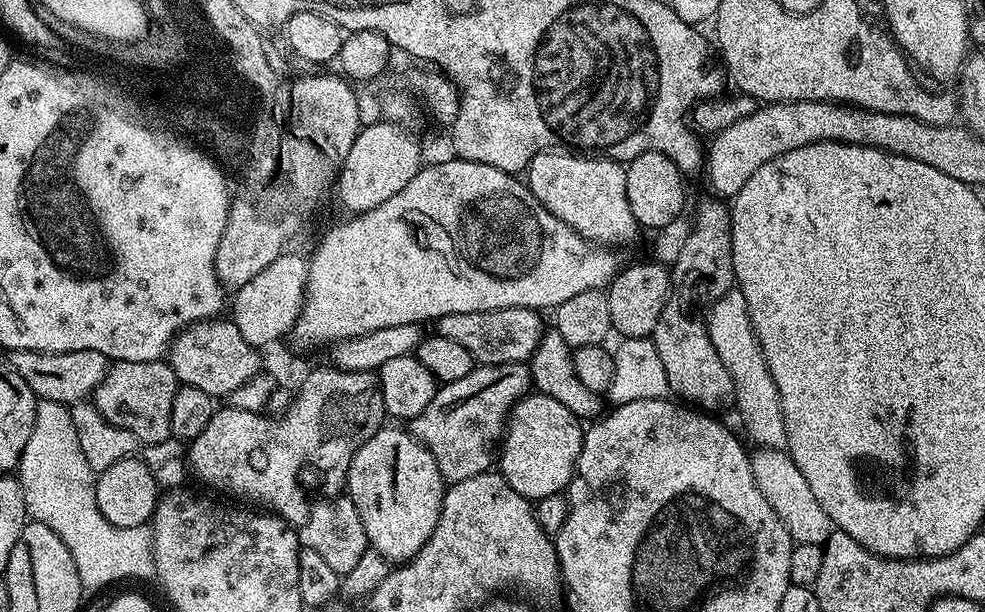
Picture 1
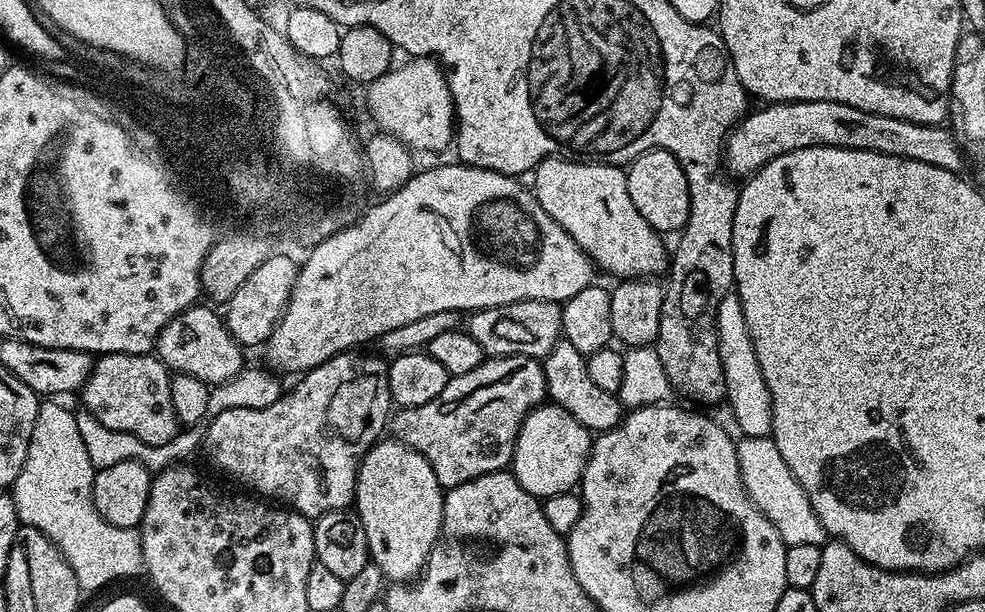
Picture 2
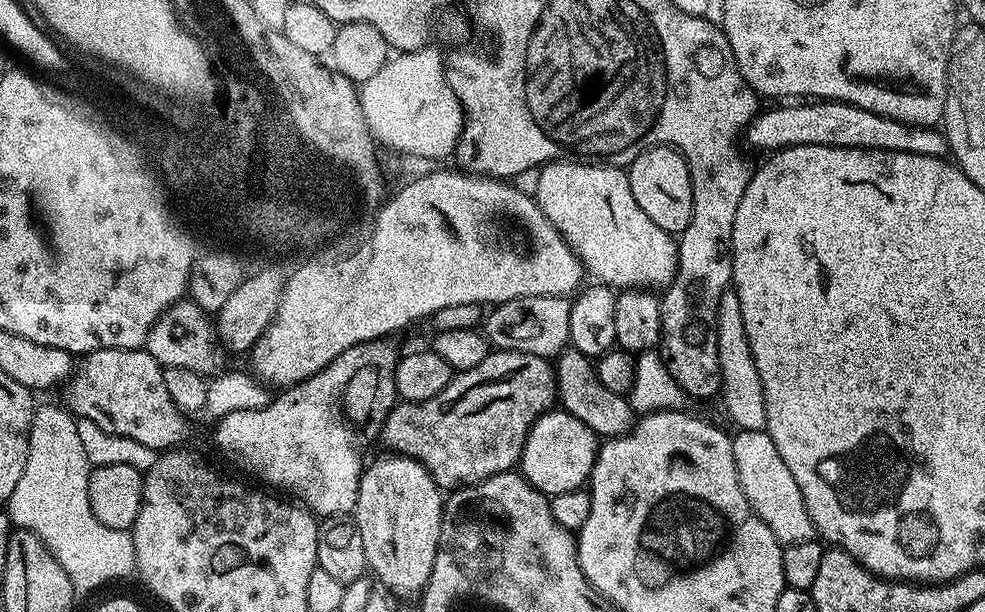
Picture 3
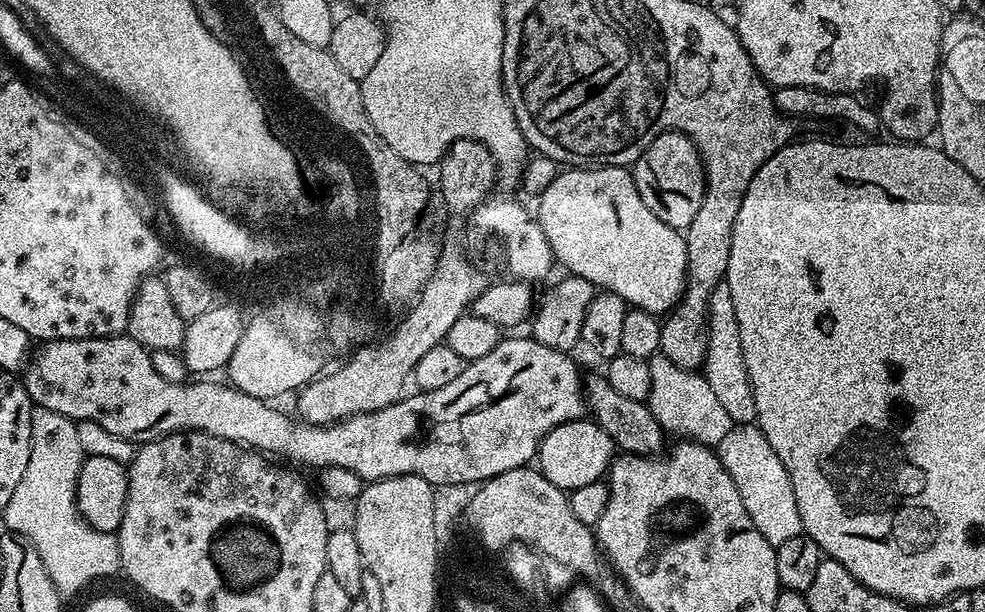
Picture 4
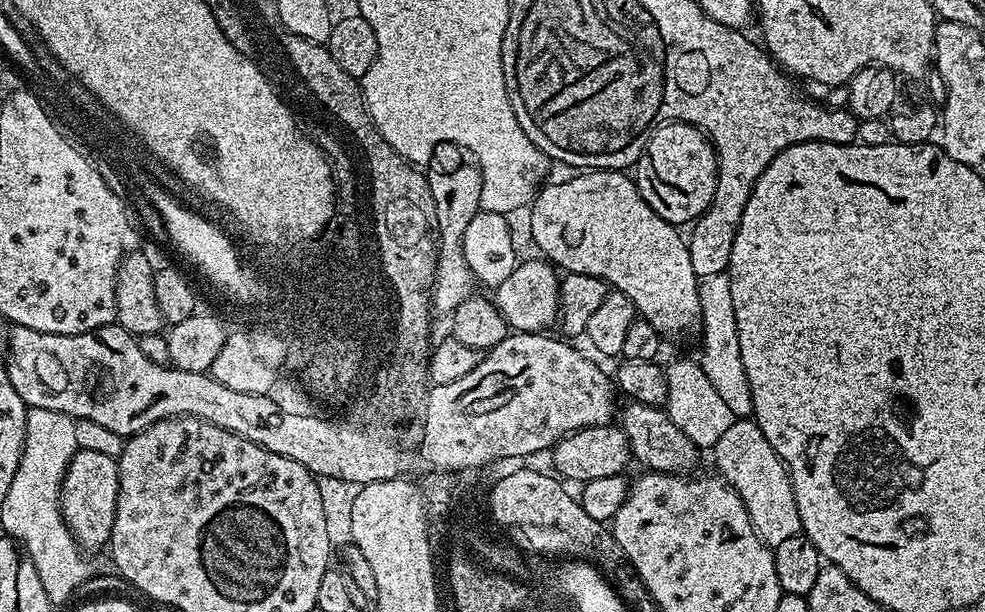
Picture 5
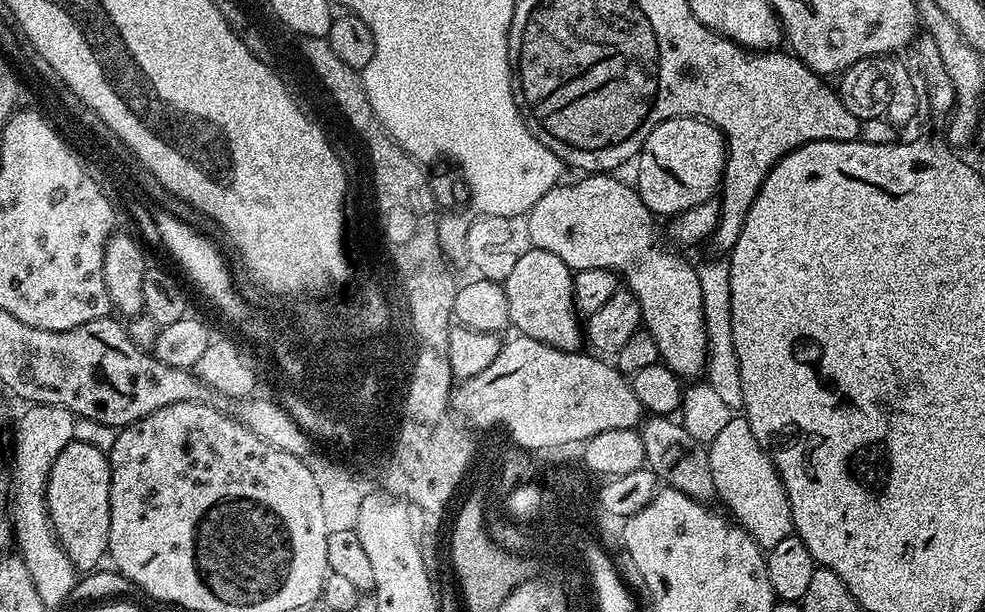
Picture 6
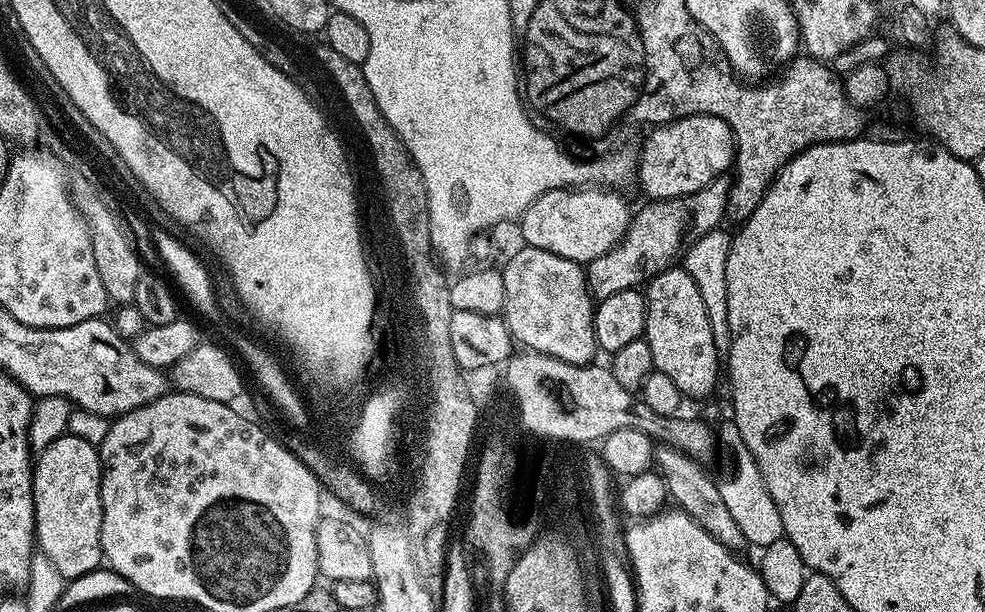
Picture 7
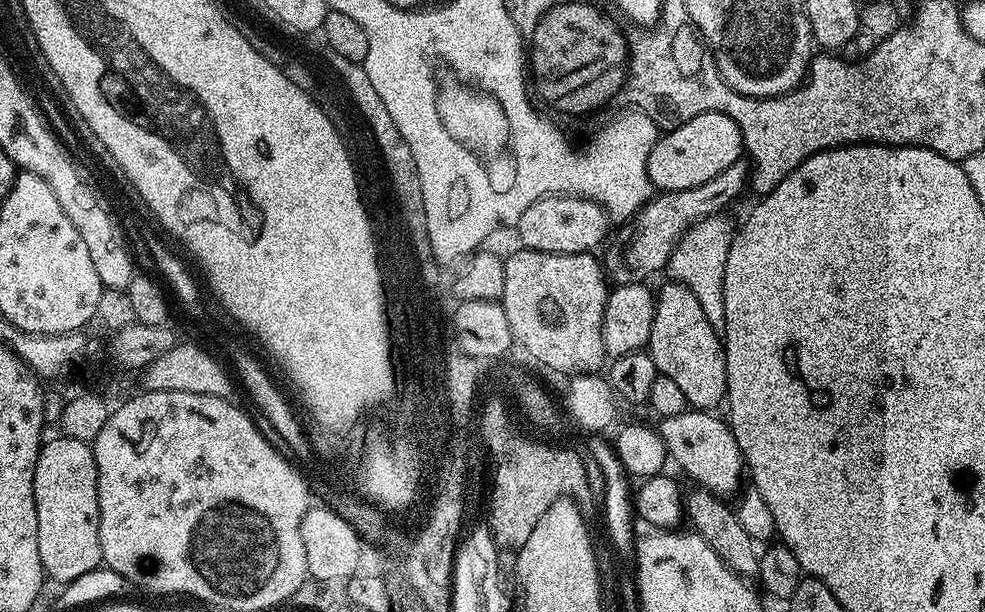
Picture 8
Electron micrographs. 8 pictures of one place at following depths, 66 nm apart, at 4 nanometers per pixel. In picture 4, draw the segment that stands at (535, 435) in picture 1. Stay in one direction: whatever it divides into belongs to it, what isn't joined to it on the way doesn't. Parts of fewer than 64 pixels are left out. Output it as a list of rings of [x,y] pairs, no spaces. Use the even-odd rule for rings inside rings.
[[[571,420],[562,426],[554,426],[554,430],[550,430],[542,438],[538,449],[538,471],[547,480],[554,482],[554,486],[565,490],[590,486],[590,482],[605,479],[617,452],[610,434],[606,434],[606,430],[602,430],[602,426],[598,426],[595,420]]]

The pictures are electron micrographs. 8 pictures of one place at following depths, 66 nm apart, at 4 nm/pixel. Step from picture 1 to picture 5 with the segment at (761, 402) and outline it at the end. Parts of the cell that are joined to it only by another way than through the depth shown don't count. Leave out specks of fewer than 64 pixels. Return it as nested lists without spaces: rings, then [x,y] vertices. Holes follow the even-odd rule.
[[[719,272],[718,274],[710,274],[703,277],[699,281],[700,285],[700,305],[703,310],[703,318],[701,320],[700,336],[704,344],[702,348],[702,356],[698,358],[698,362],[702,367],[704,374],[709,381],[714,384],[714,389],[719,393],[719,397],[724,401],[737,419],[745,419],[752,413],[753,396],[750,394],[749,379],[746,376],[745,366],[742,363],[741,351],[739,349],[737,318],[734,317],[734,297],[731,295],[730,282],[728,281],[727,272]]]

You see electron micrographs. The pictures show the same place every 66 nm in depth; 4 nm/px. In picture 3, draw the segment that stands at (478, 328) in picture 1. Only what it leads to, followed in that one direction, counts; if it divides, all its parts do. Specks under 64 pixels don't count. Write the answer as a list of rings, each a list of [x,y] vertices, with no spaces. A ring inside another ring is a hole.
[[[523,296],[497,304],[486,316],[482,331],[496,350],[526,352],[545,358],[559,357],[570,344],[570,312],[572,300],[563,296]]]

